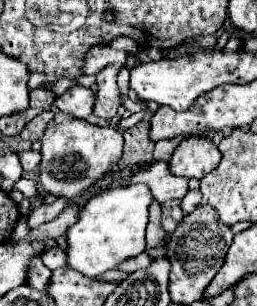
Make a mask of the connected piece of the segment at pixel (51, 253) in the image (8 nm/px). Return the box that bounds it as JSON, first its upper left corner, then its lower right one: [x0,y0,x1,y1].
[42,248,66,270]

